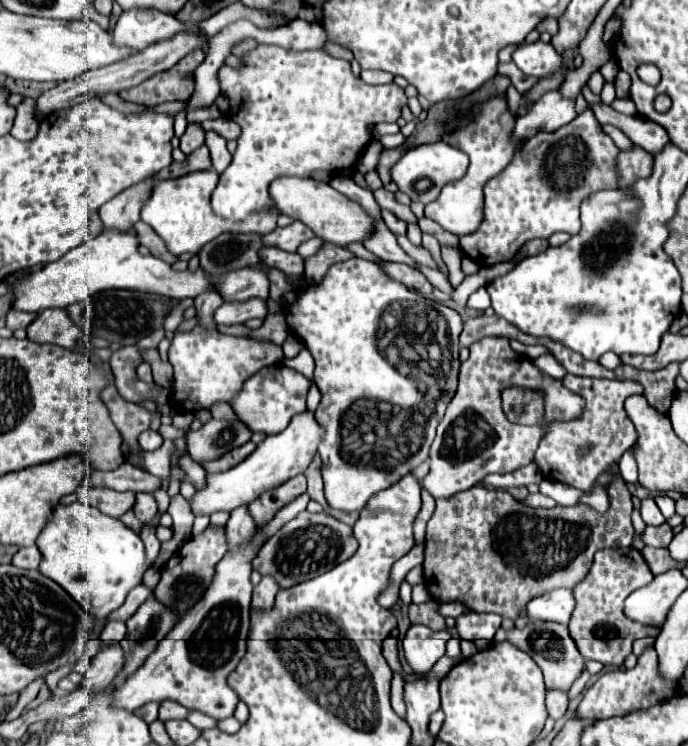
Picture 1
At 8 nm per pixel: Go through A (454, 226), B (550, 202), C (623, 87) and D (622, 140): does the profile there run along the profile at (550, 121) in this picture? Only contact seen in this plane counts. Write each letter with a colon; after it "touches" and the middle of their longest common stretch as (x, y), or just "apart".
A: touches (512, 132)
B: touches (551, 131)
C: apart
D: apart

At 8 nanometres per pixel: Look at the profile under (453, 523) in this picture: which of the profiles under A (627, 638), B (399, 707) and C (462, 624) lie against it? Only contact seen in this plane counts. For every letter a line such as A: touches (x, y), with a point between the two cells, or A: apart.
A: touches (593, 558)
B: apart
C: touches (485, 612)

